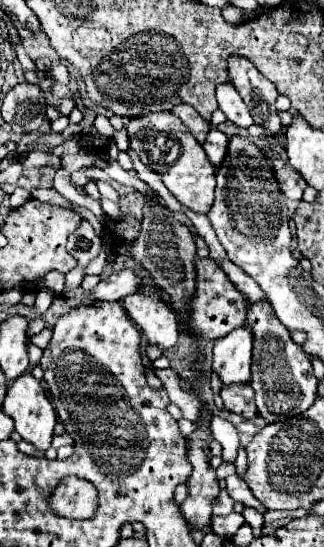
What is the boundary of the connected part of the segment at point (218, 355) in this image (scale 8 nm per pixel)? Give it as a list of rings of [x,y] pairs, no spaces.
[[[239,327],[227,337],[217,339],[213,347],[213,371],[221,377],[223,385],[247,383],[251,377],[253,359],[253,331]]]

